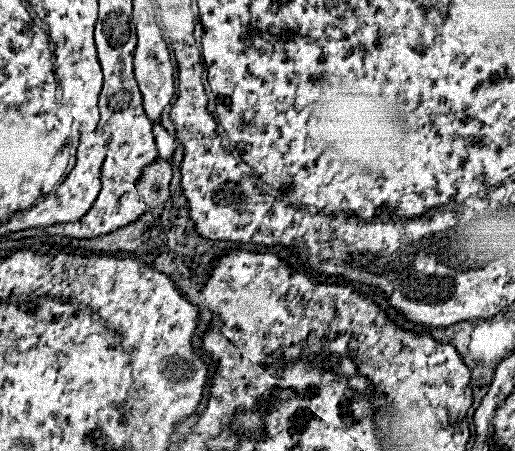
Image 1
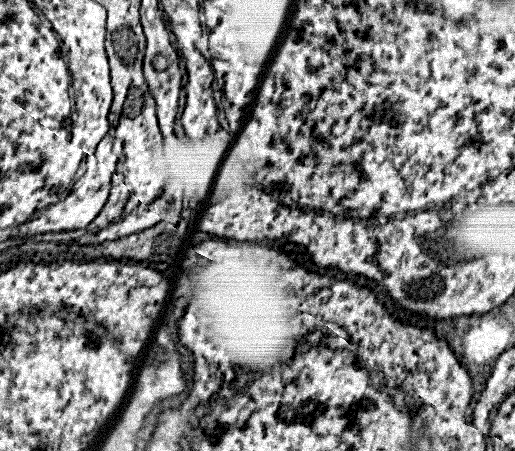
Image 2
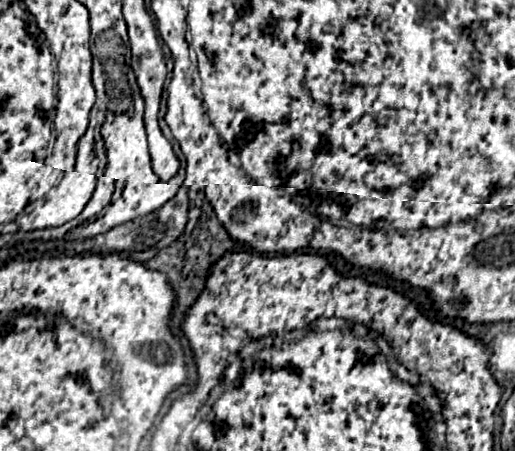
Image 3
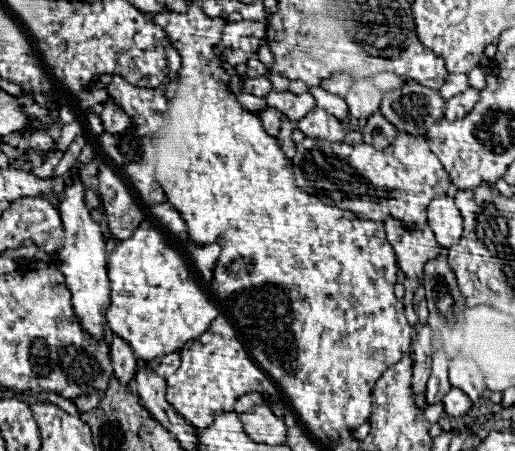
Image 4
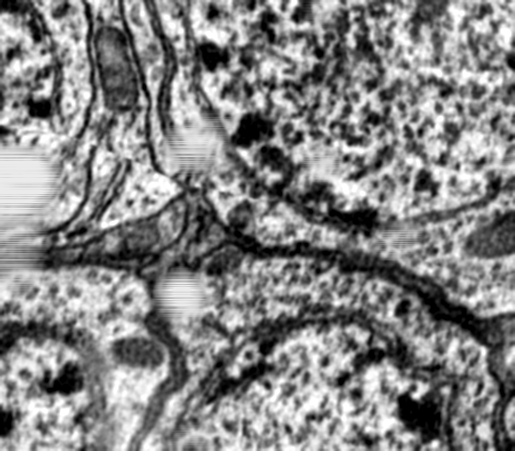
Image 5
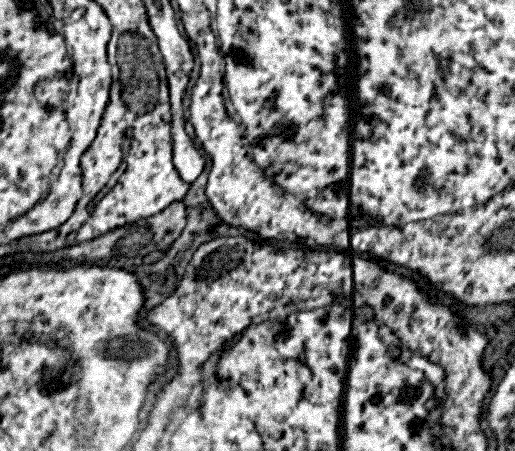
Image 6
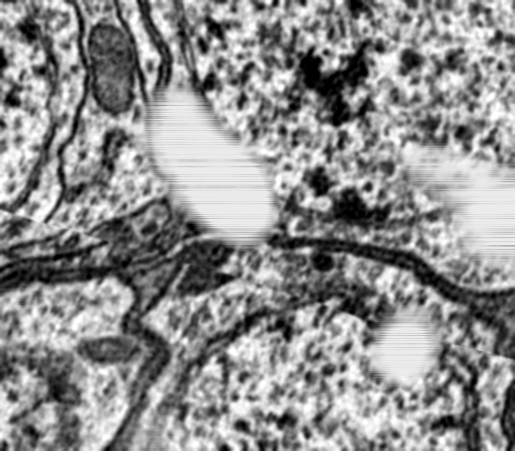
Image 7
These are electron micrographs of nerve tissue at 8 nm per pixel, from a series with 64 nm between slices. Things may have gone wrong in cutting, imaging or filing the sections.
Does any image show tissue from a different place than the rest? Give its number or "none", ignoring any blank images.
4

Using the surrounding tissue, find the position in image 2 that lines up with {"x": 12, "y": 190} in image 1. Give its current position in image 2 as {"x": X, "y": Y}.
{"x": 22, "y": 192}

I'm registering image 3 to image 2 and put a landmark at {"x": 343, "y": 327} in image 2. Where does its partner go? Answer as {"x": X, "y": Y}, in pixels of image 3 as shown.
{"x": 370, "y": 338}

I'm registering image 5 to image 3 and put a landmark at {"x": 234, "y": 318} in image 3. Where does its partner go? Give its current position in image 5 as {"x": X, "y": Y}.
{"x": 232, "y": 320}

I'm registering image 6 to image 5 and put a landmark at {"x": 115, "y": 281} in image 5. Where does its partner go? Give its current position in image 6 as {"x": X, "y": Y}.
{"x": 114, "y": 278}

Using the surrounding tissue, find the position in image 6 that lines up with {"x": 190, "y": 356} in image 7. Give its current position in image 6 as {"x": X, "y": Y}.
{"x": 193, "y": 354}

